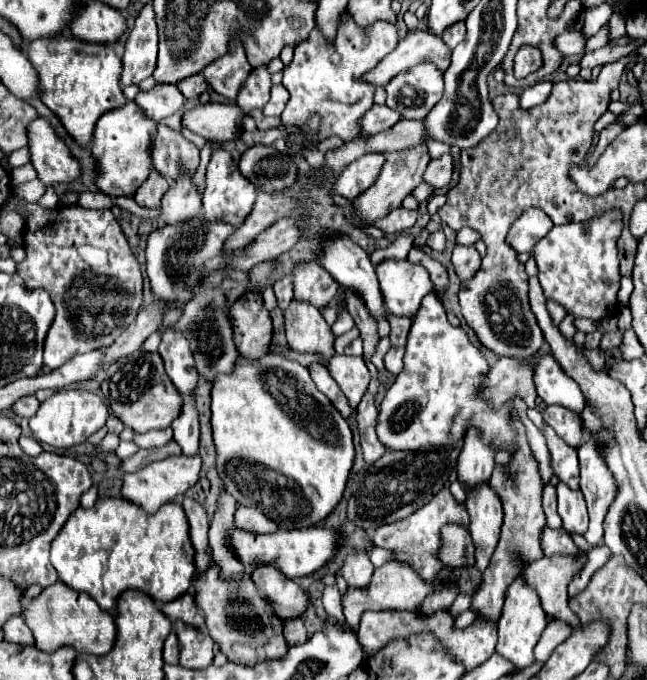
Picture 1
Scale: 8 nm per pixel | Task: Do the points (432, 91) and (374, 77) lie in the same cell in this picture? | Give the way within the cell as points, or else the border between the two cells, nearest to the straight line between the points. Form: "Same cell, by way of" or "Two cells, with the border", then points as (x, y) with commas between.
Two cells, with the border (385, 87), (398, 74), (421, 63), (434, 63), (443, 73)

